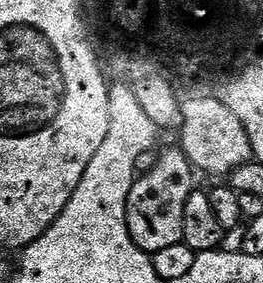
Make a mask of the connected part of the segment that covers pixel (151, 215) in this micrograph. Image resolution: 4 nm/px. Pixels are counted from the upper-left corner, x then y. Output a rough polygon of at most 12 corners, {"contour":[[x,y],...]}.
{"contour":[[160,150],[127,198],[129,237],[148,255],[183,241],[197,172]]}

